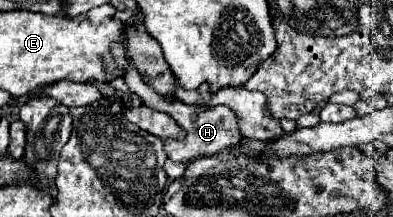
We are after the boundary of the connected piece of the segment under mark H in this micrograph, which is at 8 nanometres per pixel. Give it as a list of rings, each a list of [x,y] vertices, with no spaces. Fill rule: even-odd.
[[[114,43],[112,47],[112,53],[118,61],[118,65],[124,69],[124,81],[126,85],[130,87],[132,93],[136,93],[144,105],[150,105],[152,109],[158,109],[158,111],[164,111],[168,115],[174,117],[174,121],[186,131],[186,137],[184,139],[168,139],[164,141],[164,153],[170,161],[174,163],[190,163],[194,159],[200,159],[200,157],[212,157],[220,151],[224,151],[226,147],[232,147],[234,141],[238,141],[240,131],[238,131],[238,119],[234,117],[232,109],[226,109],[224,105],[216,105],[216,107],[210,107],[210,109],[202,109],[200,105],[184,105],[182,101],[166,101],[164,97],[160,97],[158,93],[154,93],[142,79],[140,79],[140,73],[136,71],[136,67],[126,59],[126,51],[120,43]]]

